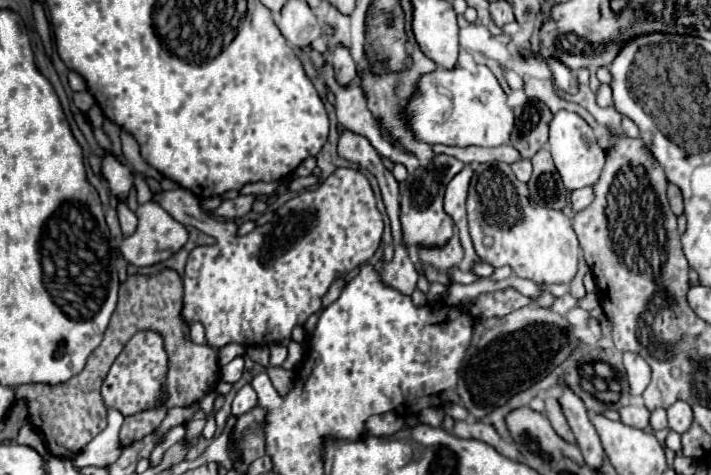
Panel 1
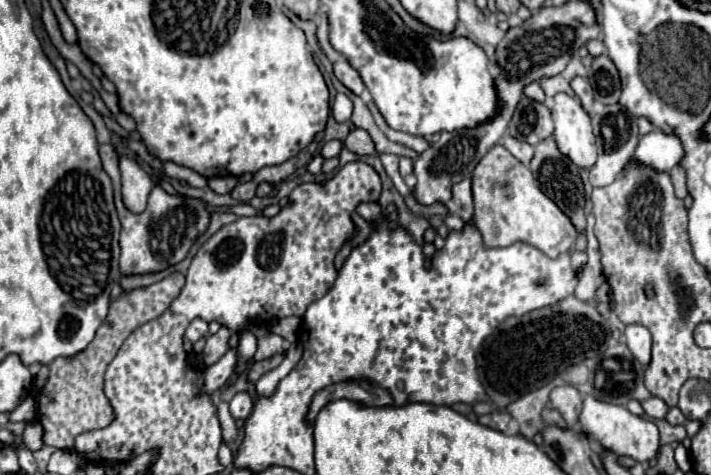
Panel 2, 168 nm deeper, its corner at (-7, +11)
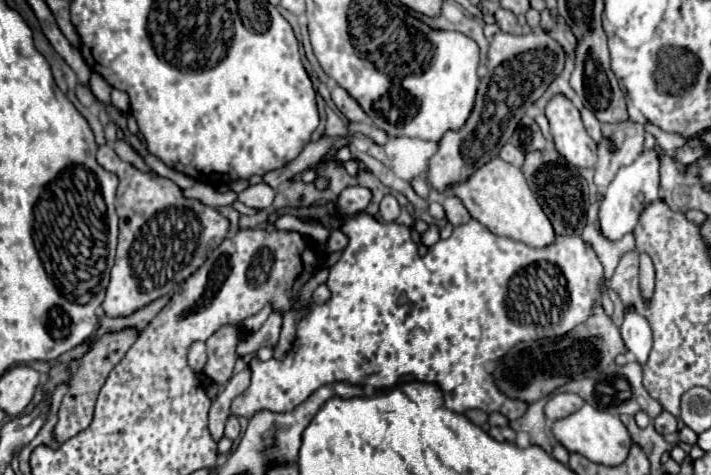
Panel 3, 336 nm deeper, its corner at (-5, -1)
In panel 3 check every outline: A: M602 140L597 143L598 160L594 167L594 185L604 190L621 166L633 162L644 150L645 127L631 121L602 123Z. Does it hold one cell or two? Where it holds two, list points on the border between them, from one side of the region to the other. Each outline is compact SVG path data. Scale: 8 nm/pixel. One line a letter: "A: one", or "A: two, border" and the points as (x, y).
A: one

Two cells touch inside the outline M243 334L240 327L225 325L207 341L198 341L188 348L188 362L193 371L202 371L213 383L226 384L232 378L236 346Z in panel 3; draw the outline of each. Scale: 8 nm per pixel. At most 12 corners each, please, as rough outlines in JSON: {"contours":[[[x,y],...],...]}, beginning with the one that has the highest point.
{"contours":[[[225,325],[206,341],[202,372],[213,383],[232,378],[240,327]],[[206,341],[191,343],[187,357],[193,371],[207,360]]]}

